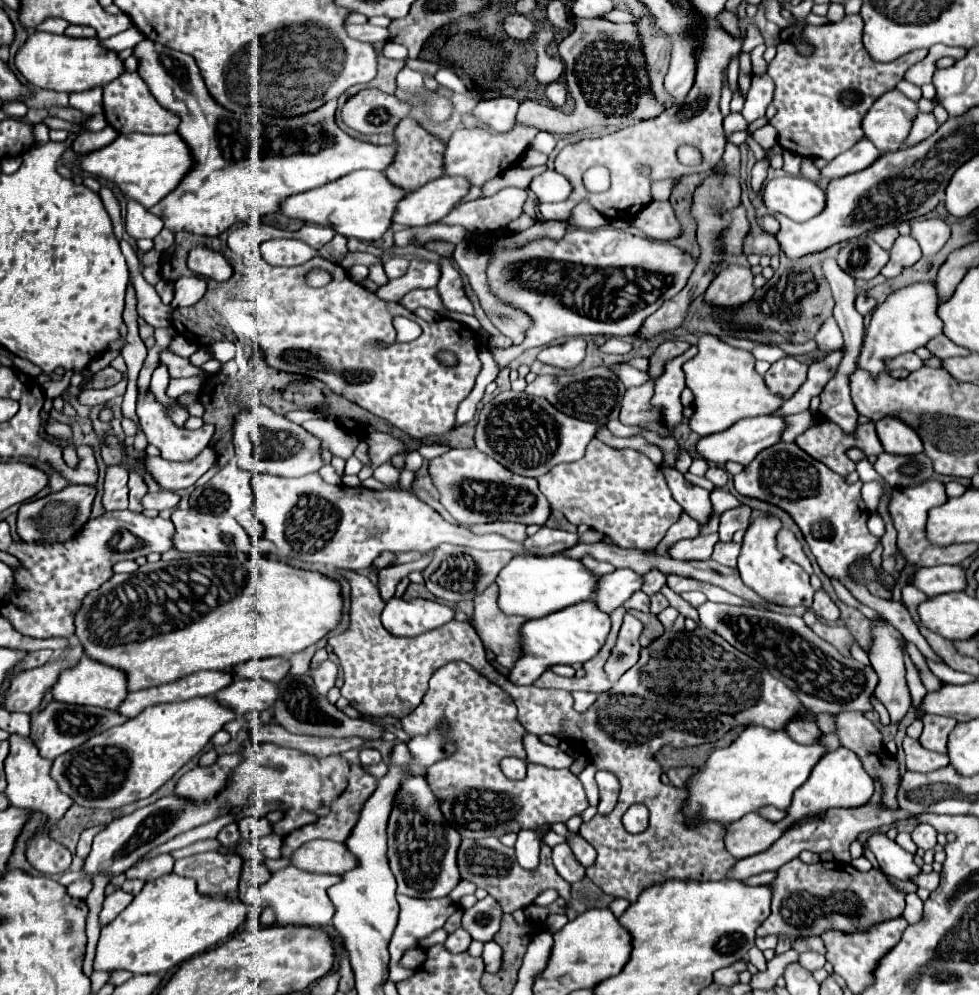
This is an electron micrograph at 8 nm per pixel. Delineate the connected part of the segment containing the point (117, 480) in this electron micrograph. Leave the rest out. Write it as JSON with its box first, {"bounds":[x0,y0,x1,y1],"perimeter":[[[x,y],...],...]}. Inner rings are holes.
{"bounds":[103,464,129,510],"perimeter":[[[113,464],[107,468],[105,476],[105,494],[103,494],[105,510],[127,510],[129,506],[129,488],[127,488],[127,470]]]}

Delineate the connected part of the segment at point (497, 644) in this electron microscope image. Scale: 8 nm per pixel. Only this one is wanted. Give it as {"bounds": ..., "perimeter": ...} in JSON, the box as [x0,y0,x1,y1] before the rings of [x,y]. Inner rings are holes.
{"bounds":[473,584,525,668],"perimeter":[[[491,584],[483,594],[479,594],[475,600],[475,614],[473,614],[473,622],[475,622],[475,630],[477,634],[481,636],[485,648],[489,648],[495,656],[497,656],[497,662],[505,668],[511,668],[513,666],[513,660],[519,656],[519,644],[517,644],[517,634],[519,634],[519,628],[521,624],[525,622],[525,618],[521,616],[507,616],[503,614],[499,608],[497,608],[497,584]]]}

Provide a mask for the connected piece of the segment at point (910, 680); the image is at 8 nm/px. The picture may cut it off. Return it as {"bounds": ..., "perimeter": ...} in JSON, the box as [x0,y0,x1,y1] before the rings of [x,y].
{"bounds":[902,640,927,708],"perimeter":[[[903,640],[902,649],[905,656],[905,665],[907,668],[907,683],[911,692],[912,706],[917,708],[921,704],[925,694],[927,693],[926,688],[923,686],[919,675],[911,662],[909,655],[905,650],[906,640]]]}

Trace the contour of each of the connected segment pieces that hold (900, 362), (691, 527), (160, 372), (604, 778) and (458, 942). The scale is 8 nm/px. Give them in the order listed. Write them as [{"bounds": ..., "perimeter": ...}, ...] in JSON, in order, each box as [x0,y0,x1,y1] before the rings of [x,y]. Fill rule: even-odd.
[{"bounds":[887,352,923,372],"perimeter":[[[915,352],[901,354],[901,356],[897,356],[895,360],[889,360],[889,362],[887,362],[887,368],[889,368],[889,370],[895,370],[895,368],[905,368],[905,370],[913,372],[913,370],[919,370],[921,366],[923,366],[923,360],[921,360]]]},{"bounds":[657,514,699,556],"perimeter":[[[681,514],[679,520],[667,530],[667,536],[659,542],[657,548],[661,548],[661,556],[669,554],[669,548],[677,542],[677,540],[685,540],[685,538],[695,538],[699,534],[699,524],[689,516],[689,514]]]},{"bounds":[151,366,187,412],"perimeter":[[[161,366],[161,368],[155,368],[153,372],[153,378],[151,378],[151,392],[153,396],[157,396],[157,400],[161,400],[161,404],[165,404],[165,410],[171,412],[171,408],[175,406],[181,406],[181,408],[187,408],[183,402],[179,402],[177,398],[169,398],[165,392],[167,392],[167,384],[169,384],[170,375],[167,372],[167,366]]]},{"bounds":[595,772,619,816],"perimeter":[[[597,772],[595,776],[597,784],[599,784],[599,806],[597,806],[597,814],[605,816],[609,812],[613,812],[615,804],[617,804],[617,796],[619,796],[619,782],[615,778],[615,774],[611,772]]]},{"bounds":[445,927,472,952],"perimeter":[[[460,927],[459,930],[455,930],[455,932],[447,936],[445,946],[447,946],[449,952],[463,952],[463,950],[469,948],[471,942],[472,938],[469,936],[469,932],[465,932],[465,930]]]}]

